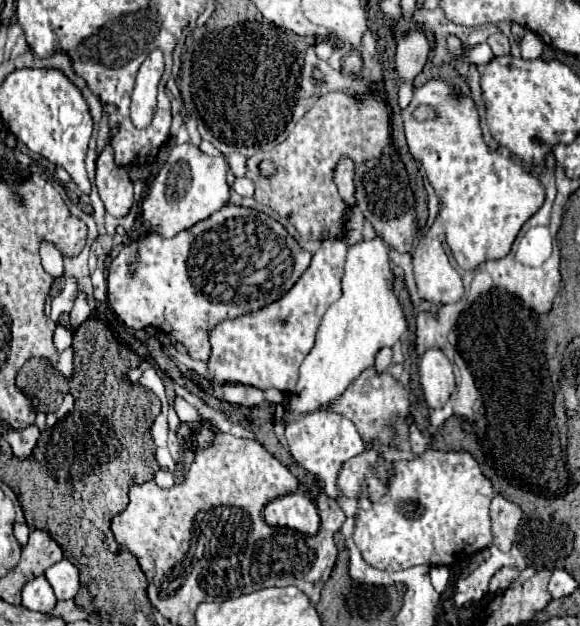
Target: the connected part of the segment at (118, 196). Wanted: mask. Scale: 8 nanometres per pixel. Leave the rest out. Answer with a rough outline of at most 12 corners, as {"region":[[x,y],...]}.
{"region":[[109,140],[97,158],[95,186],[105,210],[125,216],[133,204],[133,184],[113,160]]}

